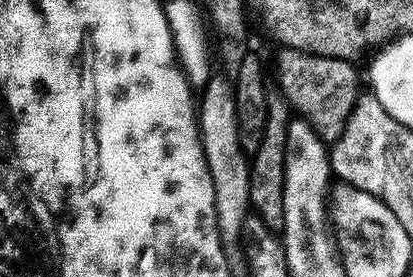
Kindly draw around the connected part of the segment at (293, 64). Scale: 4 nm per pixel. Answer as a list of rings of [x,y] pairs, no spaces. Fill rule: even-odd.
[[[286,48],[281,52],[283,54],[278,60],[280,93],[309,122],[322,142],[338,142],[360,97],[358,74],[354,71],[355,63],[344,58],[325,58],[303,50]]]

